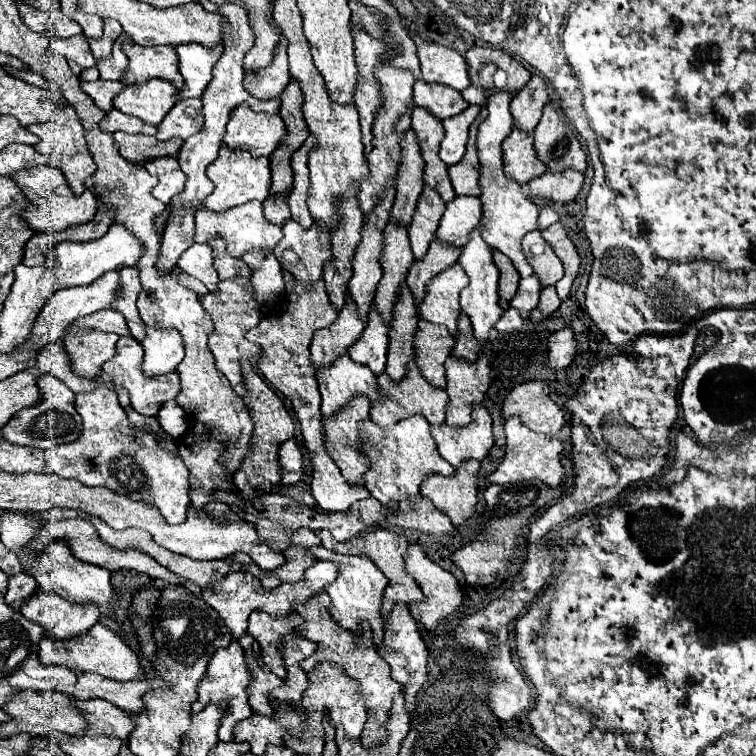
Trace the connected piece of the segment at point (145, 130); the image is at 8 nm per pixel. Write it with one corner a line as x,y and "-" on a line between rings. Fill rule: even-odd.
112,109
104,119
102,123
98,123
102,127
102,131
108,131
108,133
116,133
116,131
124,131
124,133
142,133
142,135
156,135
158,127
156,125
146,125
144,121
136,119
136,117
130,117
130,115
124,115
116,109

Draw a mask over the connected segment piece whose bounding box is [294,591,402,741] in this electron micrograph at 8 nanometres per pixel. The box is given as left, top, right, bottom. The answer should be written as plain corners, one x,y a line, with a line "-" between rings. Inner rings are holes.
320,591
318,595
314,595
314,599
310,599
306,603
298,603
298,607
296,607
296,613
300,613
306,621
300,627
294,627
294,631
298,631
298,635
304,635
306,639
318,643
318,649
308,659
304,659
304,663
300,667
308,673
318,665
318,661
334,661
334,663
342,665
346,675
350,675
350,679
356,679
360,683
362,697
366,699
368,729
364,729
362,735
382,741
386,737
384,725
386,725
388,715
390,715
392,695
402,691
402,685
390,677
390,665
378,655
374,641
372,641
370,625
362,623
362,635
354,635
354,631
340,627
332,619
332,615
328,615
328,607
330,607
330,597
326,591

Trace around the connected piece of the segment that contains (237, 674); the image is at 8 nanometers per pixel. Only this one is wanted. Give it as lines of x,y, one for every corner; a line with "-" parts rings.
232,641
226,649
218,649
208,663
204,679
198,685
198,701
192,703
192,713
202,711
206,703
226,703
228,709
226,715
222,715
222,727
218,729
220,741
232,741
232,729
236,727
236,723
252,715
252,709
248,705
248,683
250,683
250,671
246,667
242,647
236,641

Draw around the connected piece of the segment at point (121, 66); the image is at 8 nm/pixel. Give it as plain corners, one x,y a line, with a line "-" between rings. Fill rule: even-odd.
122,33
120,39
116,41
116,45
114,45
112,57
108,57
108,59
104,59
104,61
98,63
98,71
100,71
100,77
102,77
102,79
116,79
116,81
120,81
122,75
126,73
128,59
126,59
126,55
124,55
124,51
122,51
120,41
128,41
128,43
130,43
130,37

